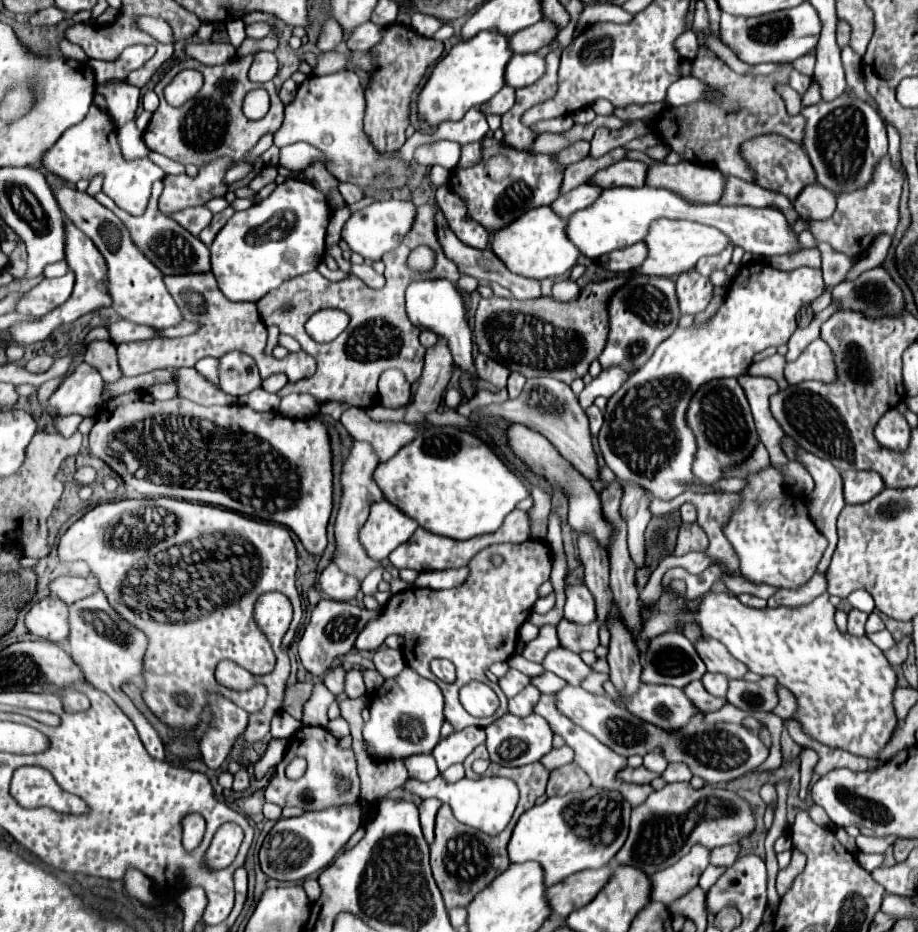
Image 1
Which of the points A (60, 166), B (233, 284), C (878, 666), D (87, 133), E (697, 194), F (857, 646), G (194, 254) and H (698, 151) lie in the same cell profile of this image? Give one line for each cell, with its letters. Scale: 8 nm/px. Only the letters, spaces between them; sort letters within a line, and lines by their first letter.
A D
B
C F
E
G
H

